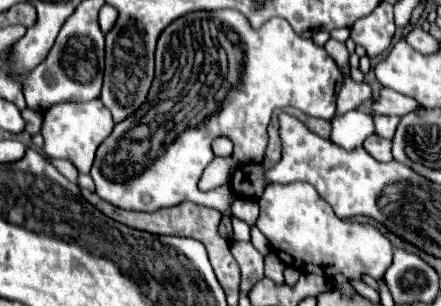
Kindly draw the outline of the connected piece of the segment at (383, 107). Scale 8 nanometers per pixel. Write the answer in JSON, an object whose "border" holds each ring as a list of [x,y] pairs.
{"border":[[[382,88],[380,90],[380,96],[372,102],[370,106],[370,116],[378,116],[378,114],[388,114],[388,116],[404,116],[412,110],[420,108],[420,104],[408,96],[402,96],[394,90],[388,90],[388,88]]]}

